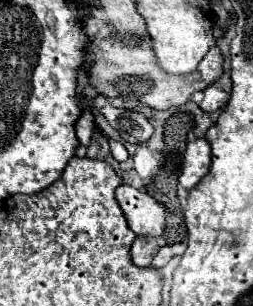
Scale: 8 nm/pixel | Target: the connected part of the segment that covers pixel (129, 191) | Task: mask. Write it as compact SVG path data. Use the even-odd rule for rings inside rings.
M120 185L116 189L116 199L128 221L128 227L136 235L162 237L166 213L164 213L164 207L154 197L130 185Z

